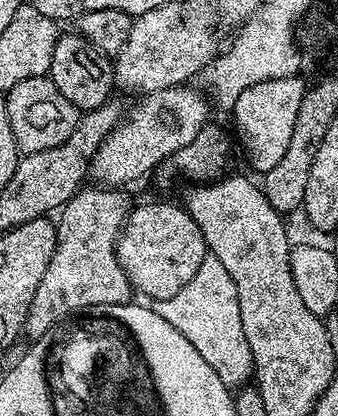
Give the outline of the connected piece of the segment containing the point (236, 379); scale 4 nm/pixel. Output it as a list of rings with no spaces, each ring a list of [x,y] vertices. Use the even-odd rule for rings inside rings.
[[[208,254],[201,262],[197,274],[193,274],[193,278],[179,293],[168,300],[154,301],[153,307],[157,314],[161,314],[161,318],[165,318],[165,322],[169,322],[169,326],[179,330],[193,344],[193,350],[197,350],[197,354],[201,354],[201,358],[205,358],[205,362],[209,362],[209,366],[221,378],[223,384],[237,386],[243,382],[241,380],[246,376],[248,379],[253,365],[249,342],[245,338],[245,330],[241,326],[241,306],[237,298],[237,286],[233,286],[233,278],[229,278],[229,270],[225,270],[225,266],[221,266],[221,262],[216,256]]]

